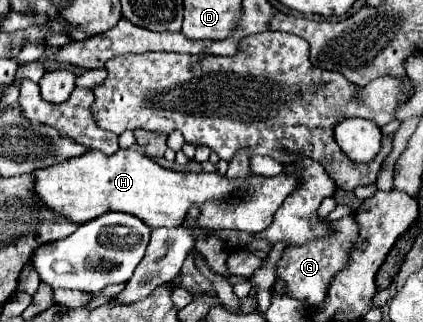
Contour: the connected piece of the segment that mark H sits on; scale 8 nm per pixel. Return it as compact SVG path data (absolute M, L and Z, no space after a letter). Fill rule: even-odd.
M125 148L125 150L117 150L111 156L105 156L99 150L89 150L83 156L59 162L55 166L47 166L47 168L37 168L33 172L33 182L35 182L35 196L39 196L39 200L51 208L51 212L55 212L55 216L67 218L69 222L73 222L75 226L89 222L105 212L127 212L137 216L139 220L143 220L149 228L161 228L161 226L181 226L183 216L187 212L187 208L191 204L199 204L201 206L201 216L199 216L199 226L203 228L235 228L235 230L247 230L247 232L259 232L263 228L267 228L273 220L275 210L281 206L281 202L285 200L285 196L289 196L295 188L297 188L297 178L295 176L255 176L255 180L227 180L221 178L217 174L181 174L181 172L173 172L167 170L163 166L159 166L155 160L147 158L143 152L135 150L135 148ZM235 188L245 188L245 200L239 206L221 206L221 200L227 198L229 192L233 192Z

